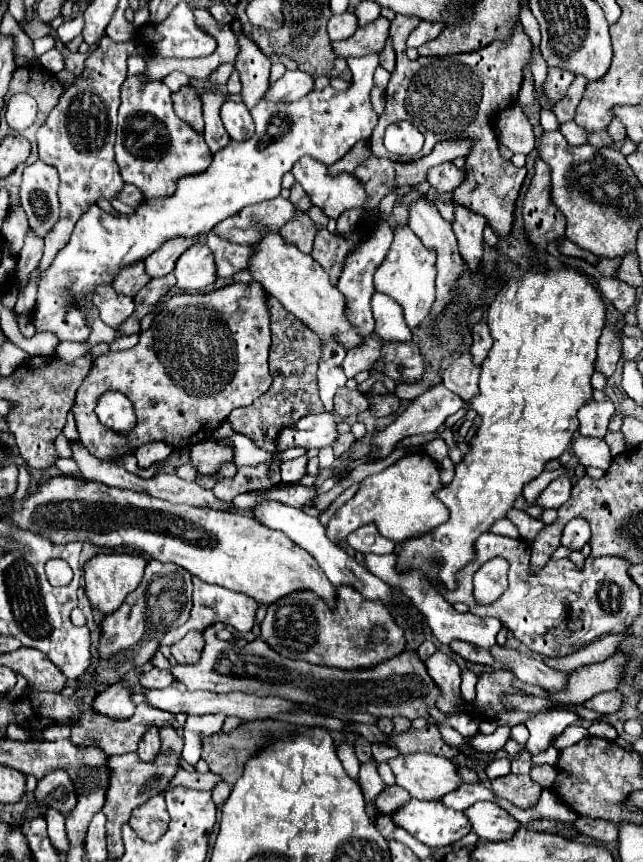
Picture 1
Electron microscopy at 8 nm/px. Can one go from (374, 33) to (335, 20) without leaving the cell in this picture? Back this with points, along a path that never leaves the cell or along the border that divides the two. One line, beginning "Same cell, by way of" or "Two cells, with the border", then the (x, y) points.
Two cells, with the border (331, 42), (349, 39), (359, 29), (359, 26)

